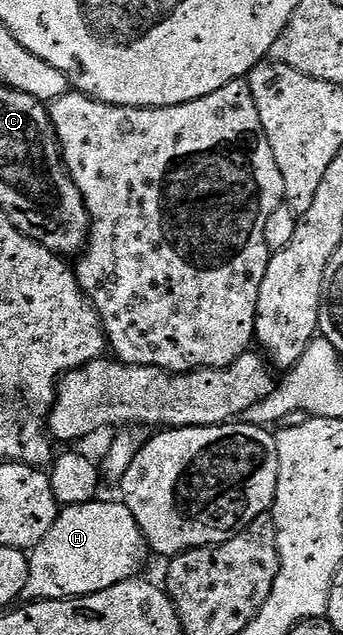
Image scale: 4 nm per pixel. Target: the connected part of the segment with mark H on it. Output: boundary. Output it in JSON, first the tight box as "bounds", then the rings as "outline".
{"bounds":[23,500,151,602],"outline":[[[101,500],[60,510],[53,528],[30,552],[30,575],[23,590],[24,602],[92,595],[136,578],[142,572],[140,569],[151,551],[136,518],[122,501]]]}

